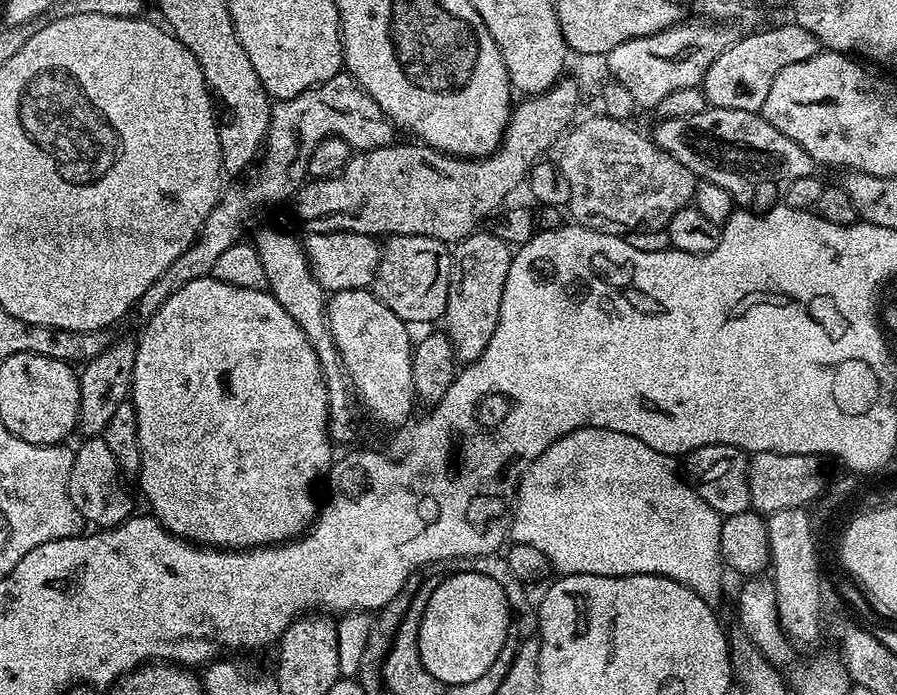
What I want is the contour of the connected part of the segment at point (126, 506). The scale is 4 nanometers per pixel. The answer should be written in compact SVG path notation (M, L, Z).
M84 438L79 442L80 448L74 451L74 466L70 470L70 498L89 525L100 530L114 528L134 512L132 496L124 489L125 477L103 438Z

